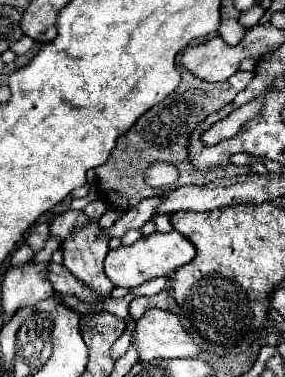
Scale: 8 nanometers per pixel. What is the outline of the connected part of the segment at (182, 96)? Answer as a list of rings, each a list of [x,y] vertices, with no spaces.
[[[180,64],[180,74],[182,74],[182,82],[178,84],[176,92],[168,98],[164,98],[160,104],[152,106],[146,114],[142,114],[142,118],[124,134],[118,138],[116,148],[112,150],[110,158],[106,160],[106,164],[96,168],[98,174],[98,190],[100,190],[100,198],[110,206],[110,208],[122,208],[122,210],[130,210],[134,208],[140,200],[148,198],[148,196],[158,196],[162,192],[162,188],[152,188],[144,182],[144,170],[158,160],[166,160],[172,162],[179,172],[177,185],[200,185],[210,184],[218,178],[226,178],[226,176],[238,176],[238,174],[250,174],[252,170],[248,166],[216,166],[212,170],[198,170],[190,158],[188,158],[188,136],[184,136],[184,132],[192,132],[196,130],[196,126],[200,124],[200,114],[212,114],[222,110],[226,104],[230,104],[234,100],[234,96],[246,88],[246,84],[252,80],[252,72],[236,72],[234,76],[230,76],[224,82],[206,82],[196,78],[194,74],[190,74],[182,64]]]

